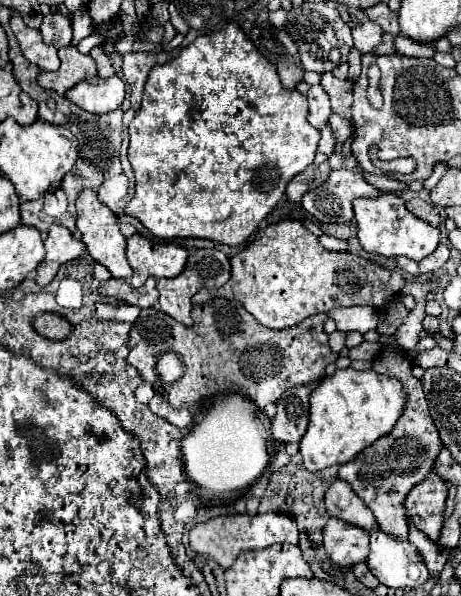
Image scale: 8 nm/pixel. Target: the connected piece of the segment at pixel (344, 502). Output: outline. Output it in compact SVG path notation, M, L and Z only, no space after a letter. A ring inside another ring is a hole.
M336 479L326 495L324 495L324 503L326 503L326 511L330 517L342 519L346 523L354 523L366 531L376 527L376 519L372 515L372 511L368 511L368 507L362 503L362 499L358 495L354 495L352 487L348 487L348 483L344 483L342 479Z

